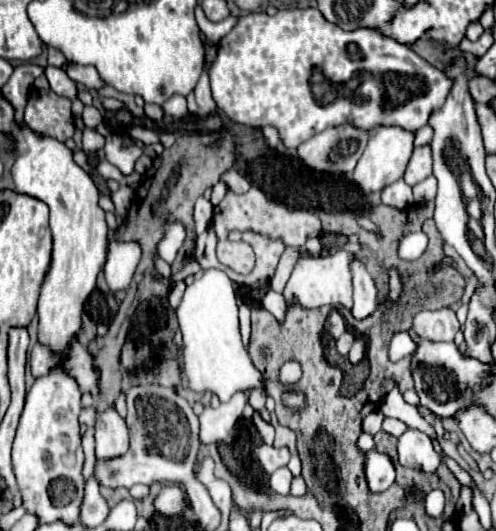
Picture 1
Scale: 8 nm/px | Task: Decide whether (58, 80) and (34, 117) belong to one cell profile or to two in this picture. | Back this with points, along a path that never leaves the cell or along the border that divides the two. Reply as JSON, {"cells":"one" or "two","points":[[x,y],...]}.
{"cells":"two","points":[[50,88],[57,95],[72,100]]}

